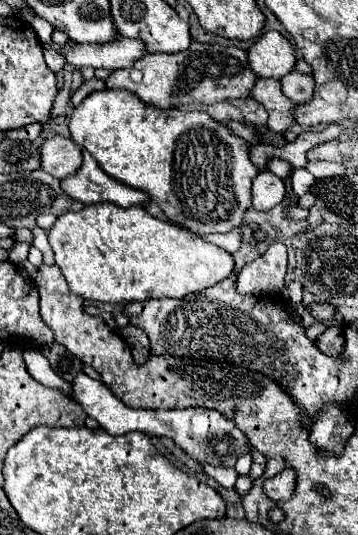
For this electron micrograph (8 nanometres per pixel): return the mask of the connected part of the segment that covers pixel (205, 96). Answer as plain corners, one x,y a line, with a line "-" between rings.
192,42
188,50
182,50
178,54
144,54
130,68
112,70
112,74
104,82
108,88
124,88
132,92
140,102
148,106
168,110
182,104
216,104
216,102
226,102
230,98
246,98
254,86
254,80
256,80
256,74
248,68
248,58
244,50
234,46
224,48
216,44

